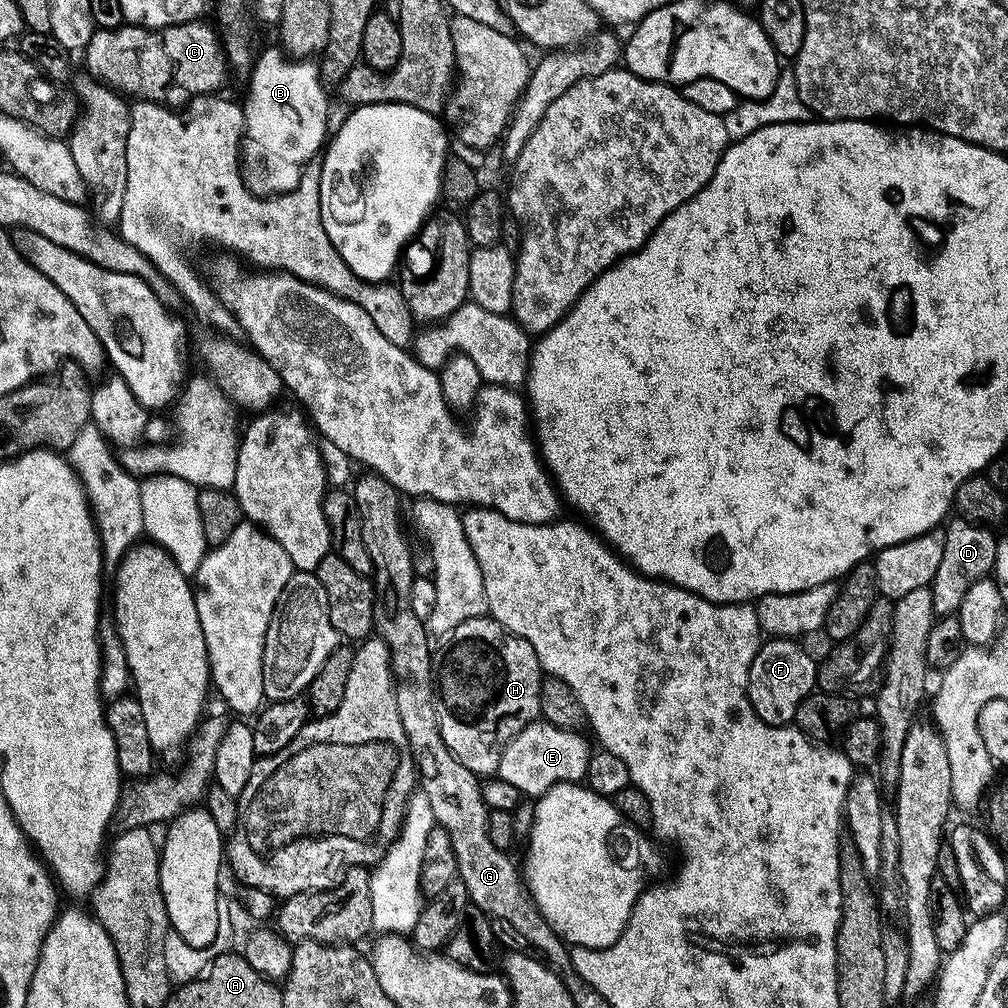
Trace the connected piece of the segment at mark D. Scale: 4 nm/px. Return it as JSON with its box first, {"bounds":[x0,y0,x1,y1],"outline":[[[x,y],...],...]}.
{"bounds":[930,518,998,618],"outline":[[[963,518],[949,519],[947,524],[948,529],[943,529],[942,532],[944,537],[942,562],[938,562],[938,570],[930,585],[934,610],[940,618],[950,615],[951,612],[952,615],[959,613],[962,598],[966,598],[966,590],[970,590],[974,582],[985,579],[995,569],[998,543],[997,533],[992,533],[995,531],[983,524],[975,524]]]}

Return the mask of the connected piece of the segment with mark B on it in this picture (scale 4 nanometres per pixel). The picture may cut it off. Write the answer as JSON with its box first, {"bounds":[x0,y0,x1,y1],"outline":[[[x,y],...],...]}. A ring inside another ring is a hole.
{"bounds":[242,46,330,198],"outline":[[[280,46],[268,48],[261,56],[259,53],[255,57],[247,77],[248,97],[242,100],[246,137],[242,144],[242,171],[245,184],[256,196],[271,198],[293,192],[304,173],[304,165],[317,159],[318,153],[325,147],[326,137],[330,132],[328,96],[324,93],[326,85],[320,78],[320,69],[312,63],[308,58],[293,58]]]}

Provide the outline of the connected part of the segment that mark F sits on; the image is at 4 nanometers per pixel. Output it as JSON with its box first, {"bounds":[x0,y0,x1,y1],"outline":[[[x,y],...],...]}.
{"bounds":[746,638,817,728],"outline":[[[792,638],[765,639],[746,673],[748,701],[758,718],[775,728],[791,725],[796,719],[798,706],[817,687],[817,657],[812,657],[800,644],[803,643]]]}

